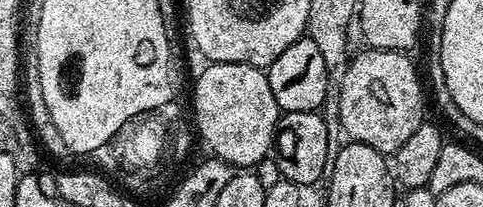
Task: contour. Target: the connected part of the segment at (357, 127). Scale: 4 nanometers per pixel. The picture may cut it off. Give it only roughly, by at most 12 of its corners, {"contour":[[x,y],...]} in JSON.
{"contour":[[364,48],[339,85],[352,142],[393,155],[424,124],[406,52]]}

